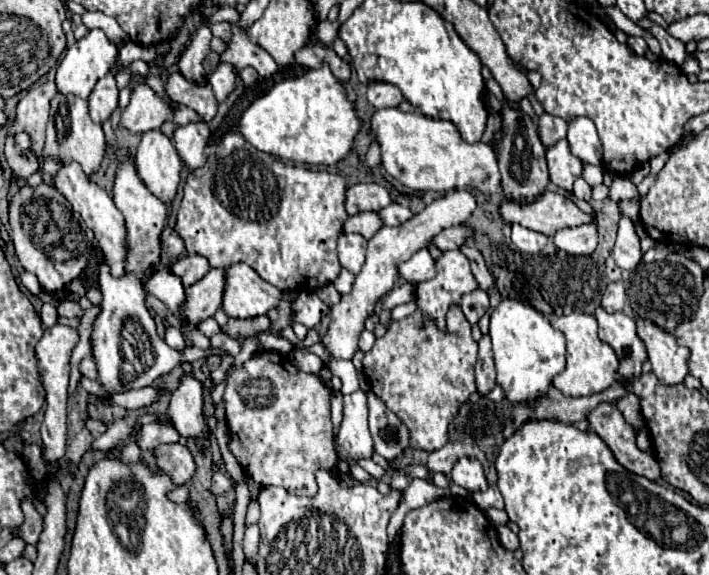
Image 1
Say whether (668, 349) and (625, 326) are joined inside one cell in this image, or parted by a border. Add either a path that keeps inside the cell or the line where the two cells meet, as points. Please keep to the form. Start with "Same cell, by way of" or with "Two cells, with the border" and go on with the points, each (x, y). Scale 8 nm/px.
Two cells, with the border (635, 317), (638, 336), (642, 339), (642, 342), (644, 342), (646, 347), (646, 352), (648, 355), (648, 366)

